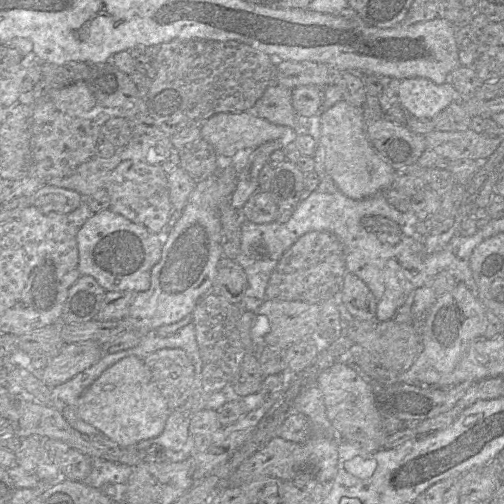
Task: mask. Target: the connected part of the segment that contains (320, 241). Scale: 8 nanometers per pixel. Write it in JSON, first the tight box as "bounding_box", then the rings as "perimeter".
{"bounding_box":[266,232,347,304],"perimeter":[[[308,232],[301,236],[279,260],[270,276],[266,299],[320,304],[333,298],[342,289],[347,272],[343,246],[338,238],[329,232]]]}

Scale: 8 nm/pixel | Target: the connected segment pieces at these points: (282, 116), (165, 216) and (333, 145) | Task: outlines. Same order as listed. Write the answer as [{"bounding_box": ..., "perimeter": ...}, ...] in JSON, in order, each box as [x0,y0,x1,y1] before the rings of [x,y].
[{"bounding_box":[252,84,299,128],"perimeter":[[[277,84],[266,88],[252,110],[272,124],[291,128],[299,117],[292,105],[292,89]]]},{"bounding_box":[105,160,172,235],"perimeter":[[[125,160],[110,173],[105,189],[110,198],[111,211],[146,227],[154,234],[158,235],[163,230],[172,213],[168,175],[161,165]]]},{"bounding_box":[319,100,394,200],"perimeter":[[[340,100],[332,107],[322,110],[319,118],[319,144],[324,149],[325,169],[345,196],[360,200],[392,187],[394,170],[368,140],[362,108],[356,108]]]}]

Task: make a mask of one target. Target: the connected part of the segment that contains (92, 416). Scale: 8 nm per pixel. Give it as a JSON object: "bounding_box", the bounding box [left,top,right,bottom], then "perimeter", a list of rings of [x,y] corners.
{"bounding_box":[76,357,170,447],"perimeter":[[[138,357],[123,358],[107,368],[77,399],[76,413],[121,447],[159,436],[170,415],[150,369]]]}

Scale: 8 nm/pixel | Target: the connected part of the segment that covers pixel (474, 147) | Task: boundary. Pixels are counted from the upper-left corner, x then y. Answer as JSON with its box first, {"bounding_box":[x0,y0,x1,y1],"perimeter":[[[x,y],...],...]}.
{"bounding_box":[424,129,503,164],"perimeter":[[[471,129],[463,131],[437,131],[424,135],[426,147],[439,158],[448,161],[470,159],[481,164],[496,151],[503,136],[488,138]]]}

